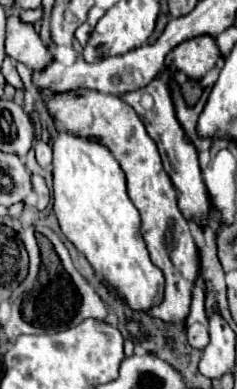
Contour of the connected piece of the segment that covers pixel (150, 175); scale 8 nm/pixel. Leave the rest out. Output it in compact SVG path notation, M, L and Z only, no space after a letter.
M76 89L70 93L42 91L42 97L54 119L60 121L66 131L100 139L122 165L122 171L128 179L128 189L132 193L132 201L142 215L142 235L150 251L150 259L158 269L162 269L166 277L166 291L162 303L150 307L146 315L162 319L164 323L186 325L186 319L190 315L192 287L200 269L198 249L190 235L188 221L182 217L176 205L176 191L162 167L158 147L146 133L144 123L140 121L136 111L116 95L100 95L92 89Z

